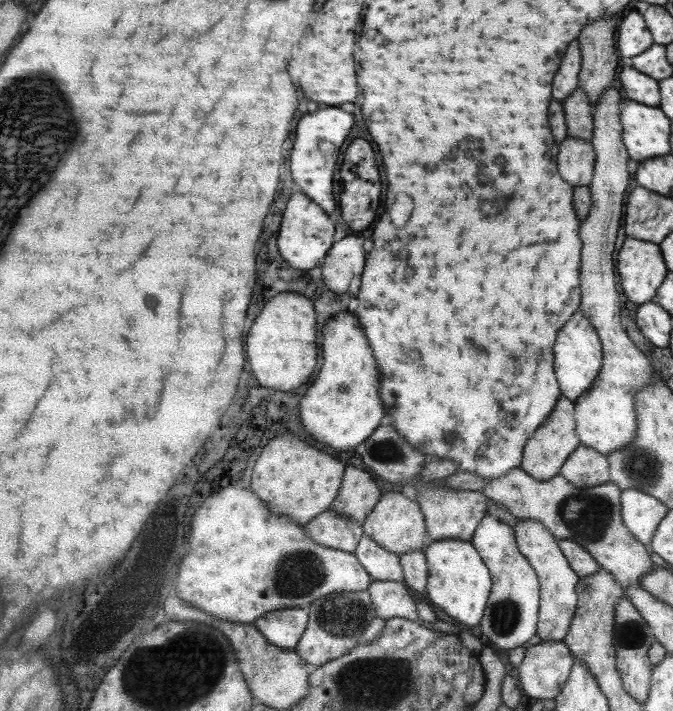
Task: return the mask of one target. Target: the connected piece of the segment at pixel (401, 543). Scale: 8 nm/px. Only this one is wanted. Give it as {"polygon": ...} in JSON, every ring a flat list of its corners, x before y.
{"polygon":[[390,491,384,494,379,505,366,517,363,522,366,534,375,539,381,547,392,551,394,554,411,552,411,550,426,549,426,518,418,503,403,496,403,494]]}

